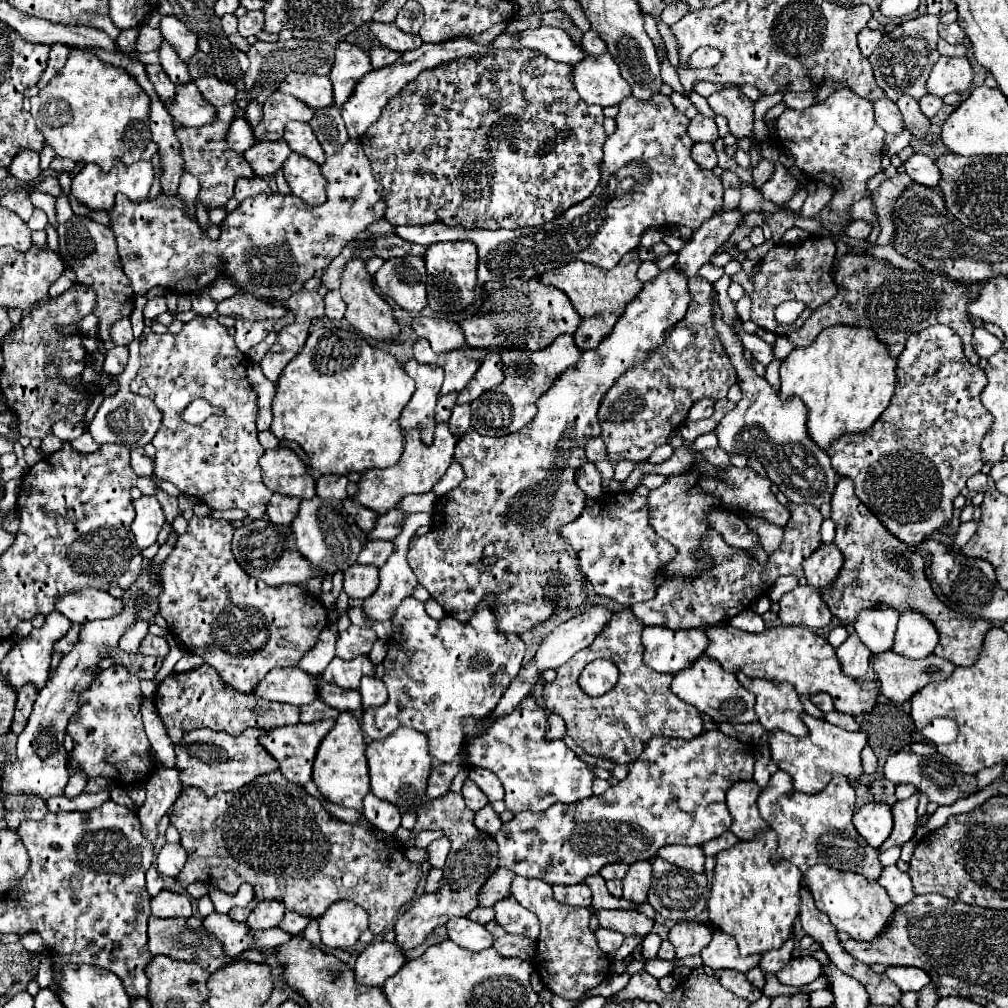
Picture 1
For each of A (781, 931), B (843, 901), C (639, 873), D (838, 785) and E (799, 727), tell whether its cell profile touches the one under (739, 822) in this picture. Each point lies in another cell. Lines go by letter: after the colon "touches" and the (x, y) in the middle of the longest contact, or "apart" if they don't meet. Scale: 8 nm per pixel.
A: touches (755, 838)
B: apart
C: apart
D: touches (759, 810)
E: apart

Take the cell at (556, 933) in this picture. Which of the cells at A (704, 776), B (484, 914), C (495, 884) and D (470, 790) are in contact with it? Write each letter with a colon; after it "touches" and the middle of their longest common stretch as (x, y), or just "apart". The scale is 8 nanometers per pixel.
A: touches (536, 878)
B: apart
C: touches (510, 885)
D: apart

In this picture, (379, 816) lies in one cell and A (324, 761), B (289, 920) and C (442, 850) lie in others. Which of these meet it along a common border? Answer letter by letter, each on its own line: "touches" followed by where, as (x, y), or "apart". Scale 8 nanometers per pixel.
A: touches (362, 801)
B: apart
C: apart

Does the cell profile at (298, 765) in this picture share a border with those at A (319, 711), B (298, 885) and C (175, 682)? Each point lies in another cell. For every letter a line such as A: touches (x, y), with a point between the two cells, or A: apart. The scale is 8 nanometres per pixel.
A: touches (317, 720)
B: touches (288, 779)
C: touches (282, 725)

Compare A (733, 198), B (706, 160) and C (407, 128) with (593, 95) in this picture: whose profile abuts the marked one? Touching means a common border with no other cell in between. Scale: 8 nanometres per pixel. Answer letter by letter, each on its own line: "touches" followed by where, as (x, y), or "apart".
A: apart
B: apart
C: touches (579, 94)

